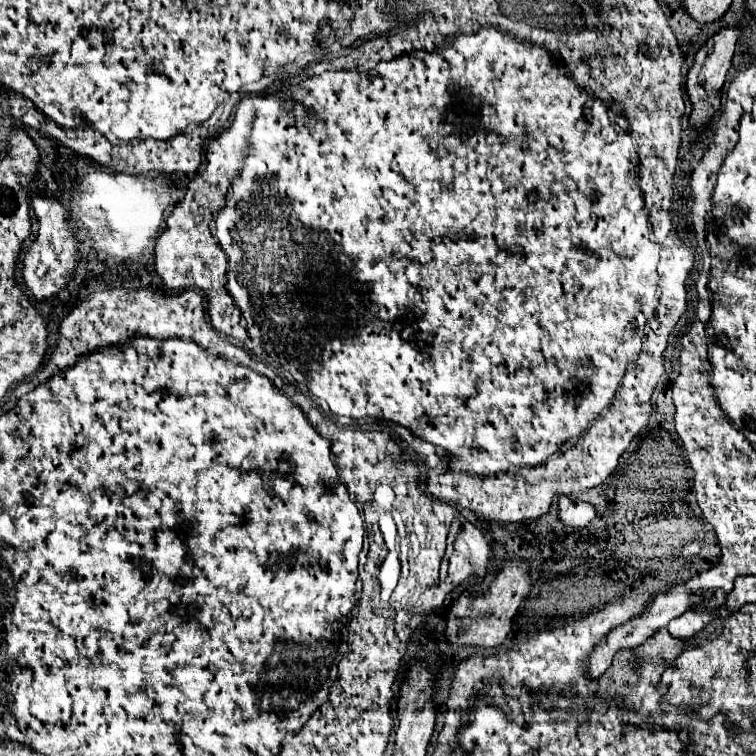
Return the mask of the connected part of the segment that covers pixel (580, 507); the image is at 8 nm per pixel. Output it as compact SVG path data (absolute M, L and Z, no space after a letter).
M559 496L559 518L573 528L585 528L597 518L597 508L591 502L575 500L573 496Z

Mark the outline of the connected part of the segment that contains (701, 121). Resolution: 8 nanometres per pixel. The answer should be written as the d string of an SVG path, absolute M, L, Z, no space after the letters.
M725 26L721 28L717 34L713 34L713 38L709 38L705 42L705 48L701 48L695 56L693 68L689 70L689 78L687 78L687 92L689 98L693 102L693 114L691 114L691 128L693 130L703 130L705 122L715 114L715 110L719 108L719 88L725 82L725 74L731 66L731 58L735 52L735 44L741 38L741 26Z

